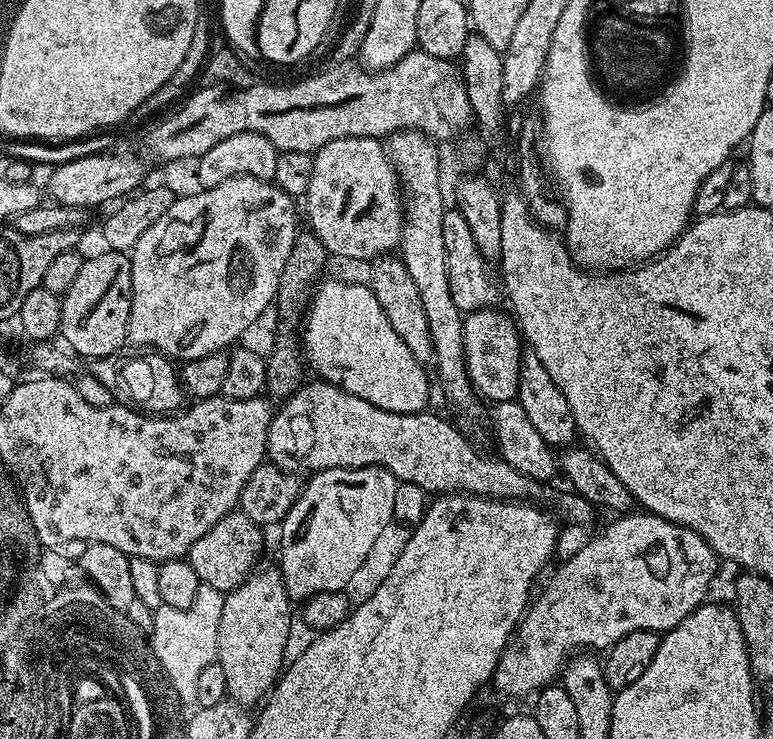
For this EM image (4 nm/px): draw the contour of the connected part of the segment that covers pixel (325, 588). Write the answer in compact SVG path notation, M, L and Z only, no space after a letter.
M327 468L307 477L300 497L290 506L286 518L280 521L280 577L293 601L309 600L314 594L343 592L356 576L356 571L368 560L380 535L393 523L394 490L398 483L394 474L384 468Z

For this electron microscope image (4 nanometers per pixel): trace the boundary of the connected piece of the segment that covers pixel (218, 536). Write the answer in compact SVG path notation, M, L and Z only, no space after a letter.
M238 510L230 511L226 518L214 522L214 526L210 526L194 546L190 546L186 557L188 564L194 566L194 574L198 574L201 585L213 587L223 594L234 591L261 563L264 536L260 532L263 532L261 525L250 522L250 518Z

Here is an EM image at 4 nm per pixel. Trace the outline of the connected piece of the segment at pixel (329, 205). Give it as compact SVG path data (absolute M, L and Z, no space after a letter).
M351 136L350 138L338 138L334 142L326 142L313 155L313 170L310 175L309 188L302 197L302 212L308 215L307 227L326 246L329 257L341 256L344 260L365 260L371 262L377 256L386 256L395 253L400 246L400 235L404 229L404 202L402 199L402 189L400 180L396 176L396 167L392 164L392 159L388 157L387 147L375 136Z

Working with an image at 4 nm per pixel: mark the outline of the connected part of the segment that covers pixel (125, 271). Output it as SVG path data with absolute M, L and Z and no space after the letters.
M103 250L97 256L88 256L82 270L78 270L78 278L66 290L60 301L61 324L59 335L63 343L77 357L95 358L109 356L121 351L128 344L128 323L130 322L130 302L132 301L132 257L127 252Z

